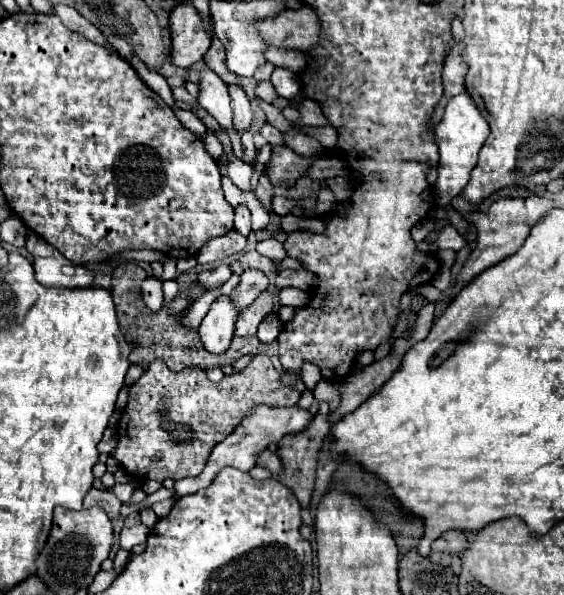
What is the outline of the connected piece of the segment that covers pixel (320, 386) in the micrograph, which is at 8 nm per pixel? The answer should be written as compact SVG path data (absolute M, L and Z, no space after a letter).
M322 379L317 384L313 394L315 395L315 400L312 406L309 408L312 416L317 414L320 401L327 401L330 411L336 410L341 401L341 394L339 392L338 385L325 379Z

